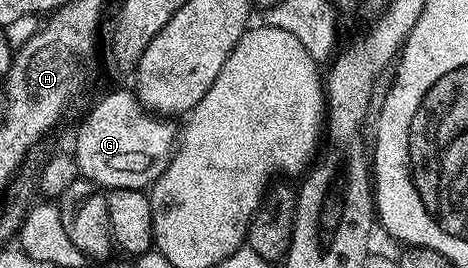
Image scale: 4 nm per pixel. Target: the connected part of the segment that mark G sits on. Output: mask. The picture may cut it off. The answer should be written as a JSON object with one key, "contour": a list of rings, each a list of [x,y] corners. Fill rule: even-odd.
{"contour":[[[117,89],[114,93],[109,93],[106,97],[101,97],[93,105],[93,110],[89,113],[89,118],[82,123],[77,129],[77,138],[73,141],[71,146],[71,152],[73,158],[77,160],[77,172],[86,181],[93,182],[94,185],[100,187],[105,191],[112,191],[114,189],[140,189],[144,190],[146,187],[152,186],[154,181],[159,179],[159,175],[169,165],[169,160],[173,158],[173,151],[175,148],[175,125],[174,122],[169,119],[162,119],[160,116],[151,115],[149,110],[143,108],[141,100],[138,99],[136,92],[130,91],[129,93],[125,89]]]}

